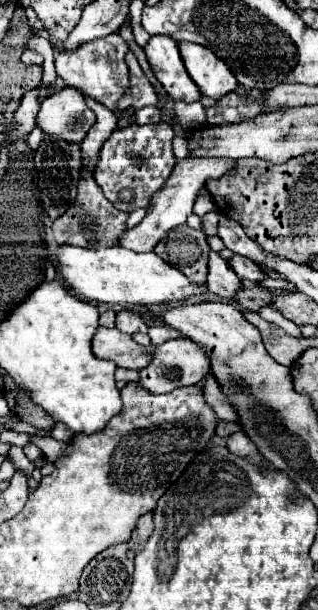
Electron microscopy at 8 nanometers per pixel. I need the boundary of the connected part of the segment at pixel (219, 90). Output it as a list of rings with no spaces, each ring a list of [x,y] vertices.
[[[179,42],[179,50],[189,76],[199,86],[203,96],[219,100],[239,86],[233,72],[209,48],[193,42]]]

